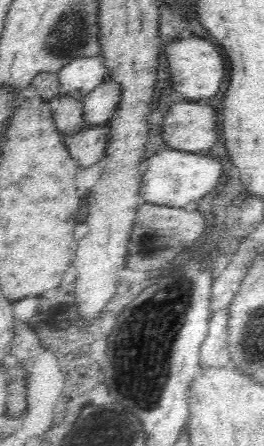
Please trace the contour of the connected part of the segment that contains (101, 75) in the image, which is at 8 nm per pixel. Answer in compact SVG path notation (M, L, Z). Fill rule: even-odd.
M100 56L73 59L57 73L60 94L66 94L81 100L102 84L106 79L107 69Z

